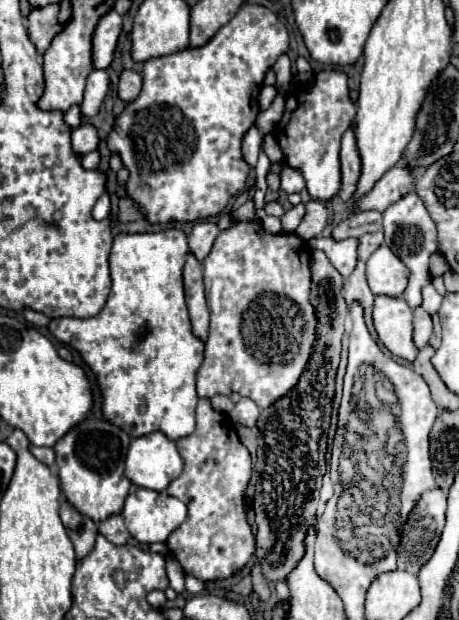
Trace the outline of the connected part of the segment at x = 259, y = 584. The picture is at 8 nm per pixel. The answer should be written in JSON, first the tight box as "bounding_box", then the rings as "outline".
{"bounding_box":[251,564,269,602],"outline":[[[255,564],[253,566],[253,570],[251,570],[251,576],[253,576],[253,592],[265,602],[265,600],[269,600],[269,584],[267,584],[267,580],[263,578],[263,574],[261,574],[261,568],[259,568],[259,564]]]}

